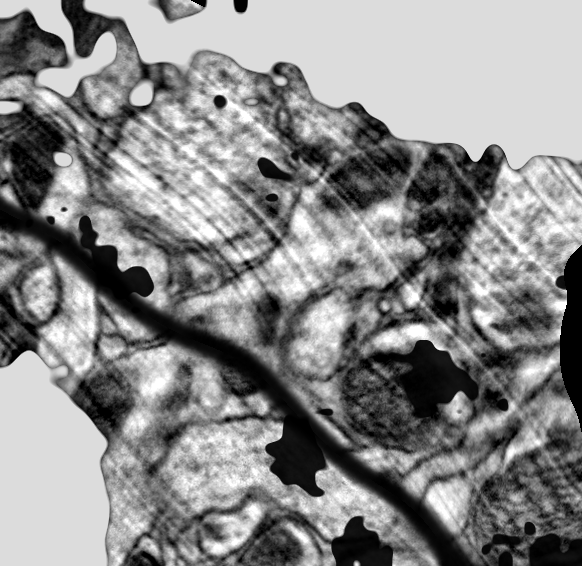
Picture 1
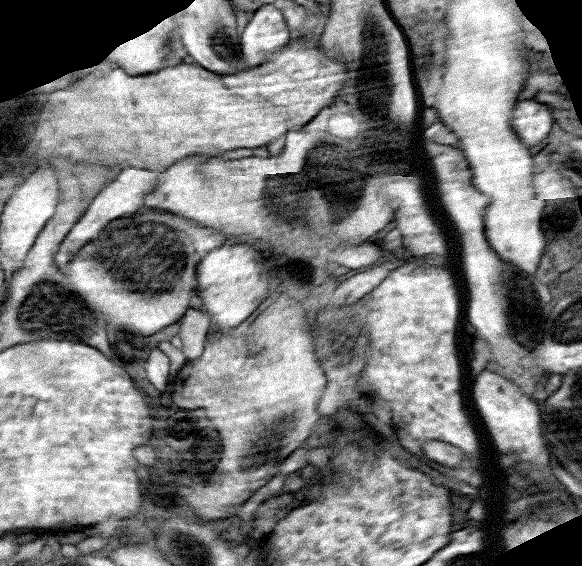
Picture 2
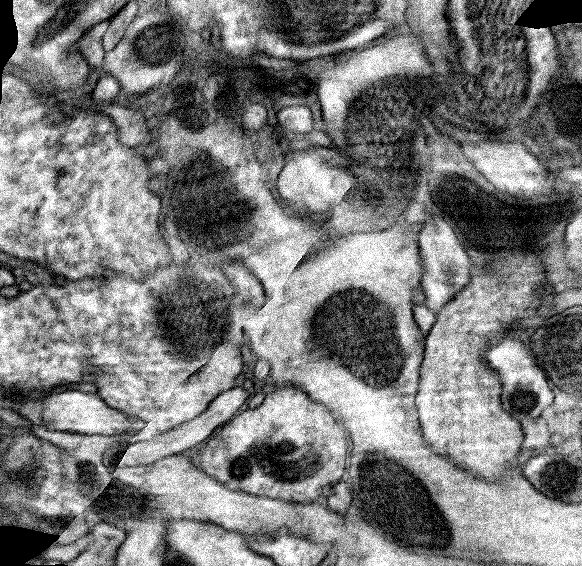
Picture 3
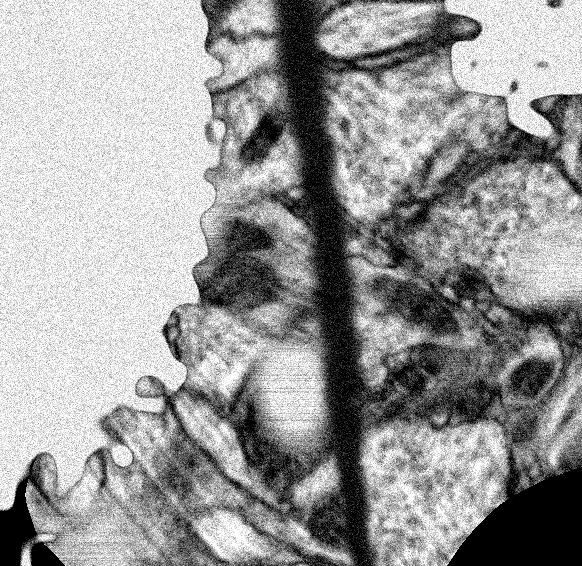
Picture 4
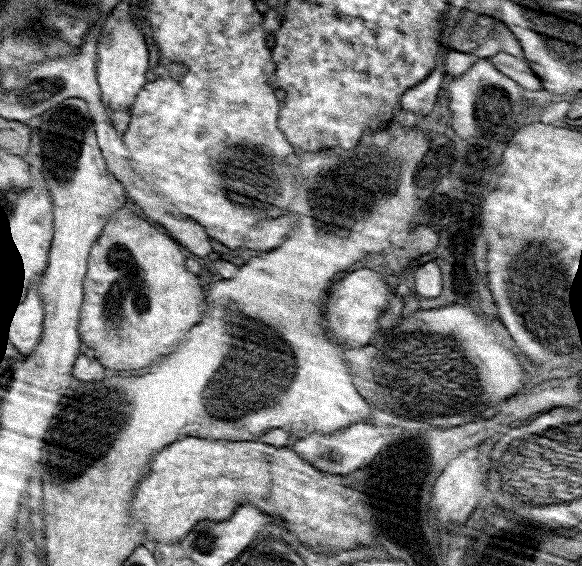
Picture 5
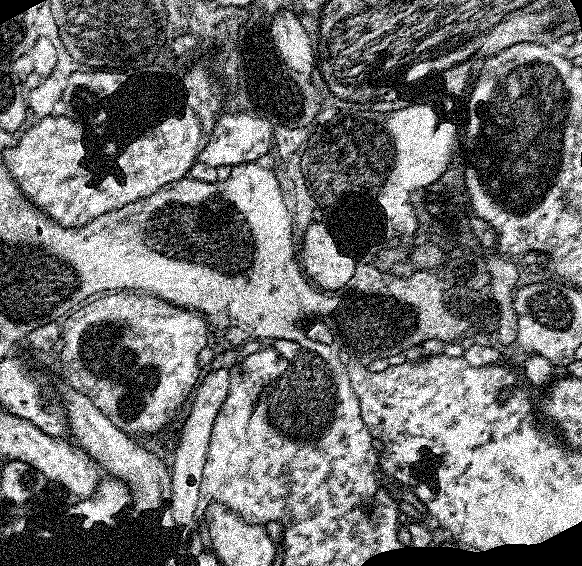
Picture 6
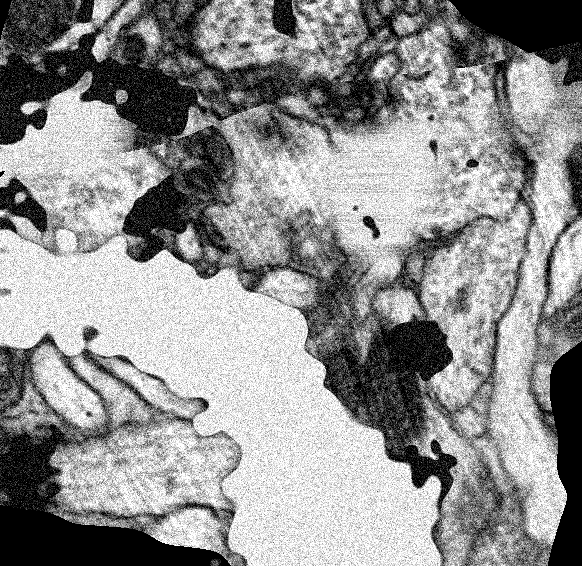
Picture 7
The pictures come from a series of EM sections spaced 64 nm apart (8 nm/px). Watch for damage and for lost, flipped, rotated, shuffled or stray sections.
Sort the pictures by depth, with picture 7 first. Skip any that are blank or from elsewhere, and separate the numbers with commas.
7, 2, 4, 1, 5, 3, 6

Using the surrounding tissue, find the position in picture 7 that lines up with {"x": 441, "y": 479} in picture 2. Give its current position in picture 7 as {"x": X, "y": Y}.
{"x": 368, "y": 48}

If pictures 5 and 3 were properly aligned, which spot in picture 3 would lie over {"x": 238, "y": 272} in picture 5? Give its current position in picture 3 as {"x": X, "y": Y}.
{"x": 263, "y": 361}

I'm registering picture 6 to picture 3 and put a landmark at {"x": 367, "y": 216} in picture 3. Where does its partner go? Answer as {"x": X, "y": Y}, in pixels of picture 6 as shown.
{"x": 294, "y": 192}

